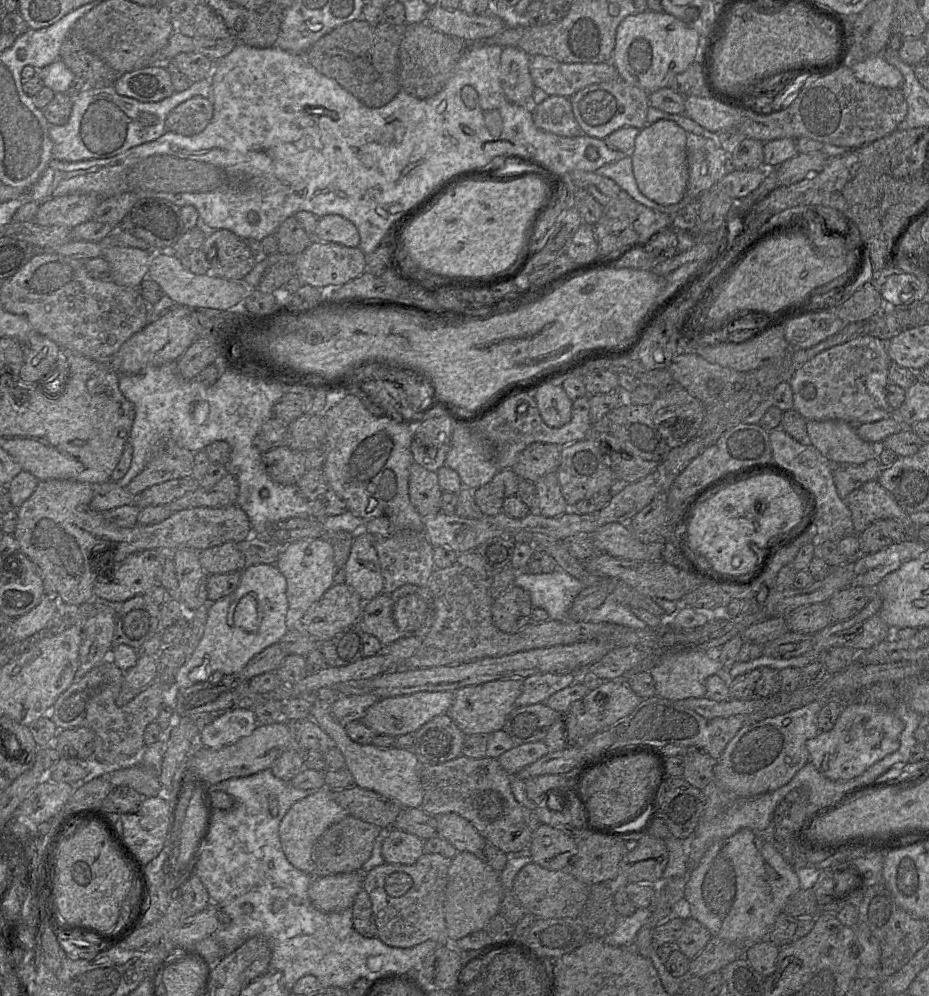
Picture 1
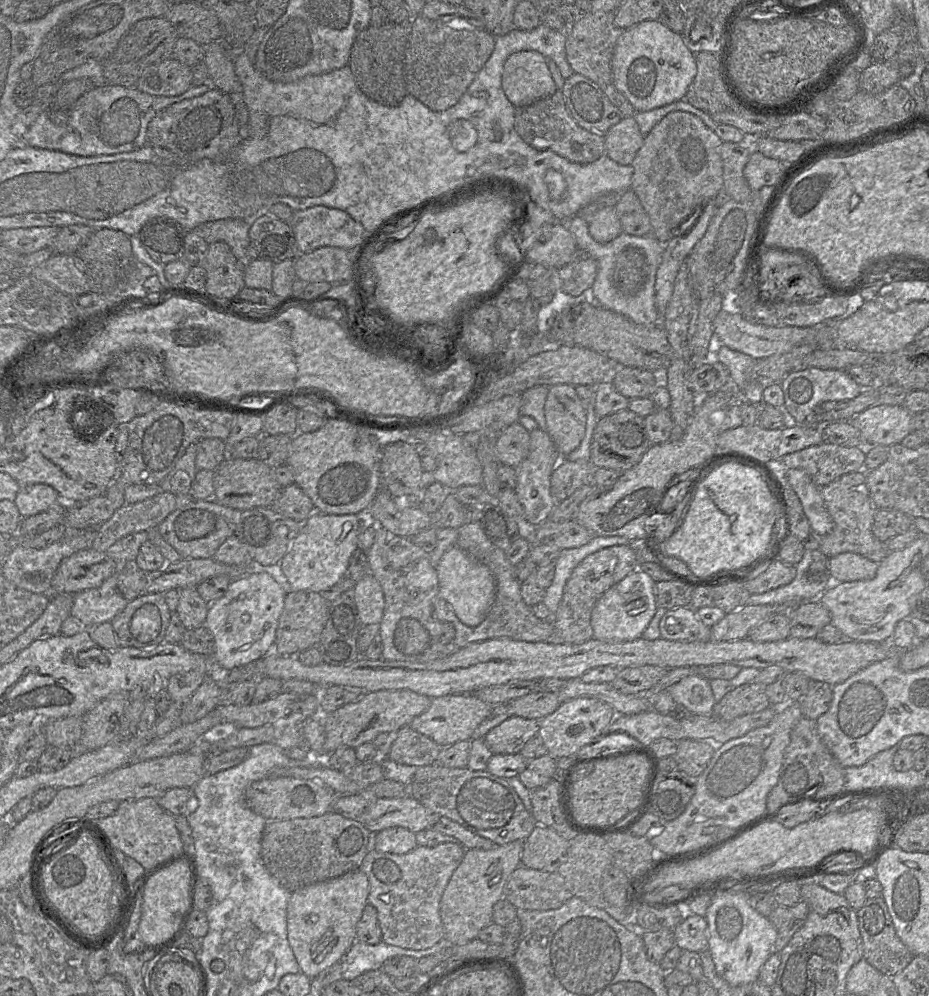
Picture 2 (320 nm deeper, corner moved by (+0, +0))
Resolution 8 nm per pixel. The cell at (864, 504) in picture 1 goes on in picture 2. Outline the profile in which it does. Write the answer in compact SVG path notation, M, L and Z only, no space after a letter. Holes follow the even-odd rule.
M866 471L844 474L821 488L825 507L833 520L833 529L826 535L819 536L820 551L829 559L841 553L851 552L880 563L889 553L886 544L872 532L874 507L866 491Z

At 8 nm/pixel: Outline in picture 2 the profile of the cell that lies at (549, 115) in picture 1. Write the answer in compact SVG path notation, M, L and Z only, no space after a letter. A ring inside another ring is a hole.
M561 90L531 105L515 107L514 129L536 150L551 150L570 162L589 164L605 154L605 134L594 134L580 127L571 117Z

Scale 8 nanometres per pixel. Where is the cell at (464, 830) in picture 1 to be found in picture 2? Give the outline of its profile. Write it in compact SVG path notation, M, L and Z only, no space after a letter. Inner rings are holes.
M413 797L373 799L361 816L361 823L370 832L403 827L413 833L431 829L441 816L424 807Z

